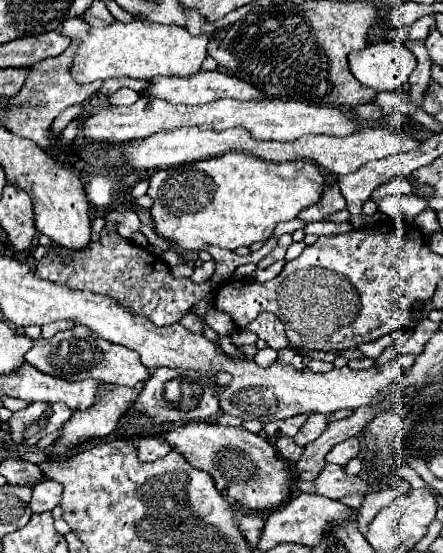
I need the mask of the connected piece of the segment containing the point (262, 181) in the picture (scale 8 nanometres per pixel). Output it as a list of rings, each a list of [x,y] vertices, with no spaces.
[[[226,152],[216,158],[198,160],[166,170],[156,170],[150,176],[148,196],[154,200],[150,214],[156,222],[156,232],[166,240],[176,242],[184,250],[202,250],[206,244],[214,244],[220,248],[234,250],[238,246],[250,246],[254,242],[266,242],[276,224],[284,220],[292,220],[300,210],[320,202],[326,190],[326,178],[314,162],[308,160],[292,160],[292,162],[264,162],[244,152]]]

